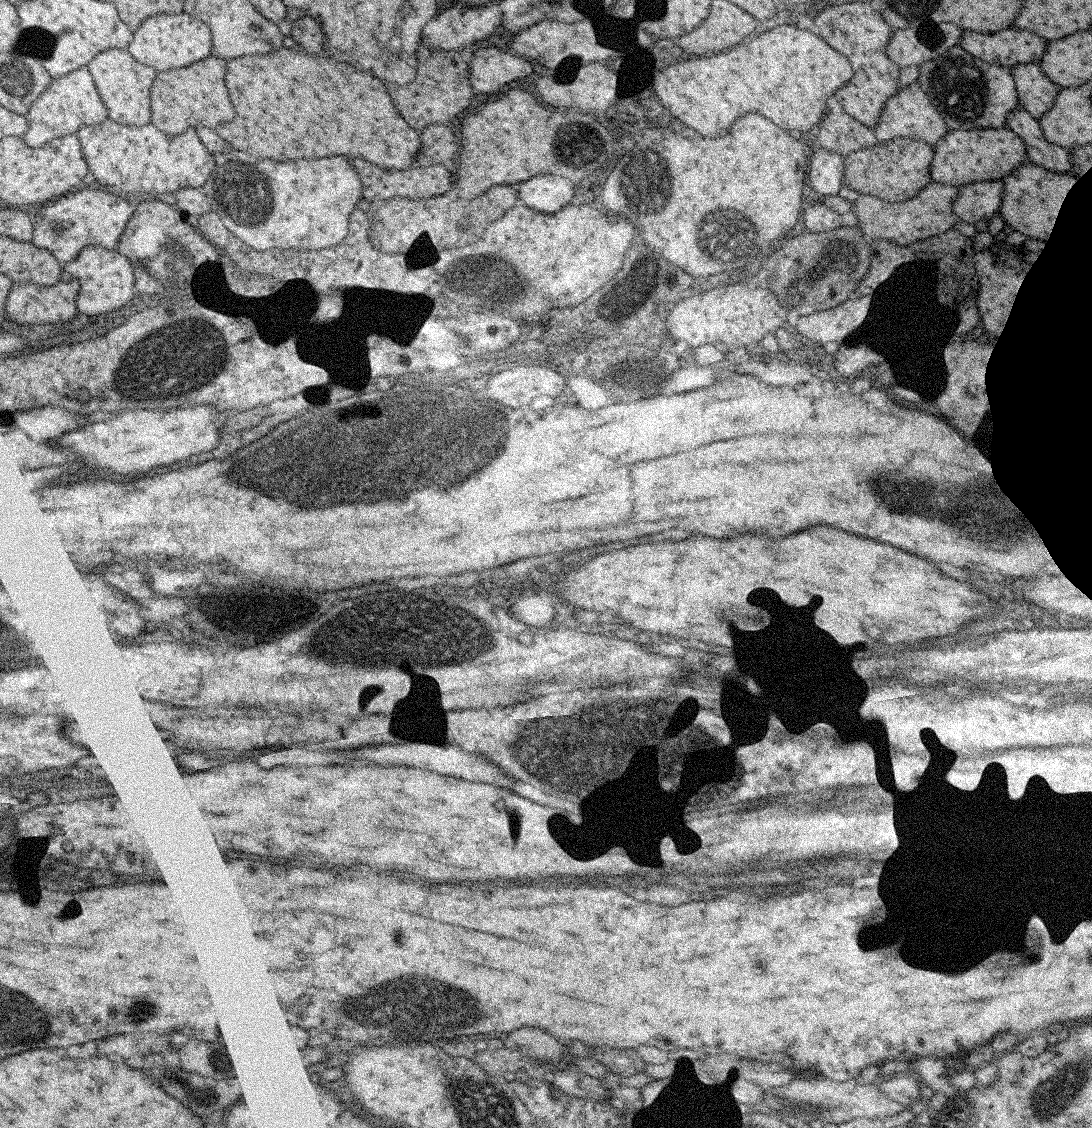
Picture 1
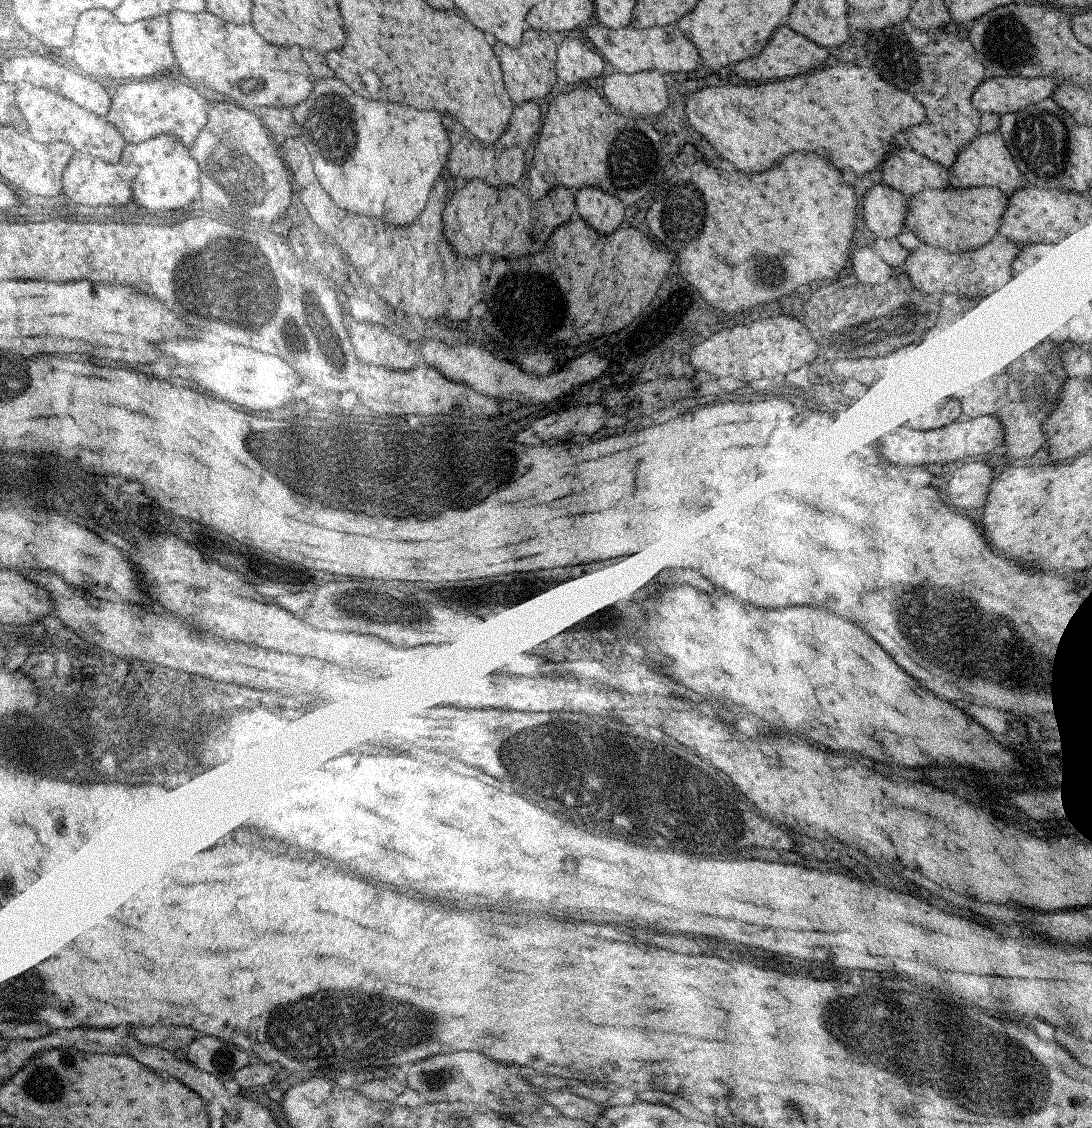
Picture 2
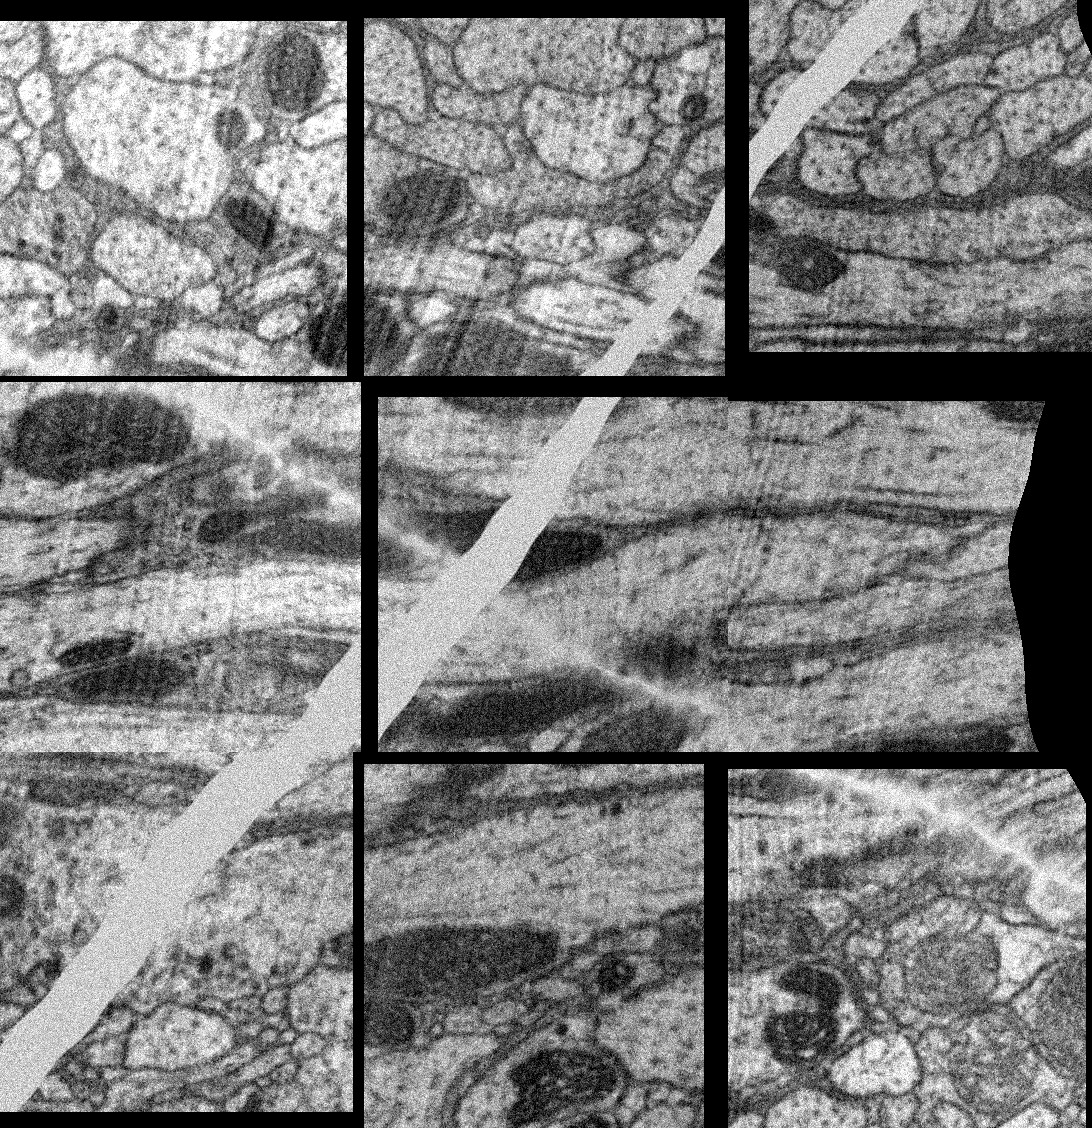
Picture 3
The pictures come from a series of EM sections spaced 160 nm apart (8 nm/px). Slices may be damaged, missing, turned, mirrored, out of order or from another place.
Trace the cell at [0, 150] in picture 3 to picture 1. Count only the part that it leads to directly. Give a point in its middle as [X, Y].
[928, 213]

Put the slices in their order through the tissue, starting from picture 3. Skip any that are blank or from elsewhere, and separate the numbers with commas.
3, 2, 1

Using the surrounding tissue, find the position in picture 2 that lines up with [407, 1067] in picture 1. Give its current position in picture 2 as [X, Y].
[313, 1095]

